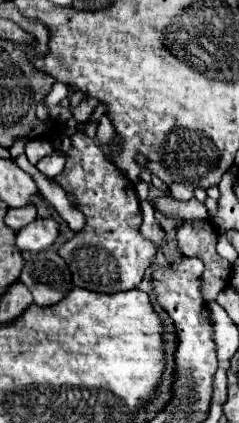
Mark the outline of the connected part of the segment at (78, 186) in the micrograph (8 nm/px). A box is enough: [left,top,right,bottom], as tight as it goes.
[54,132,154,292]

